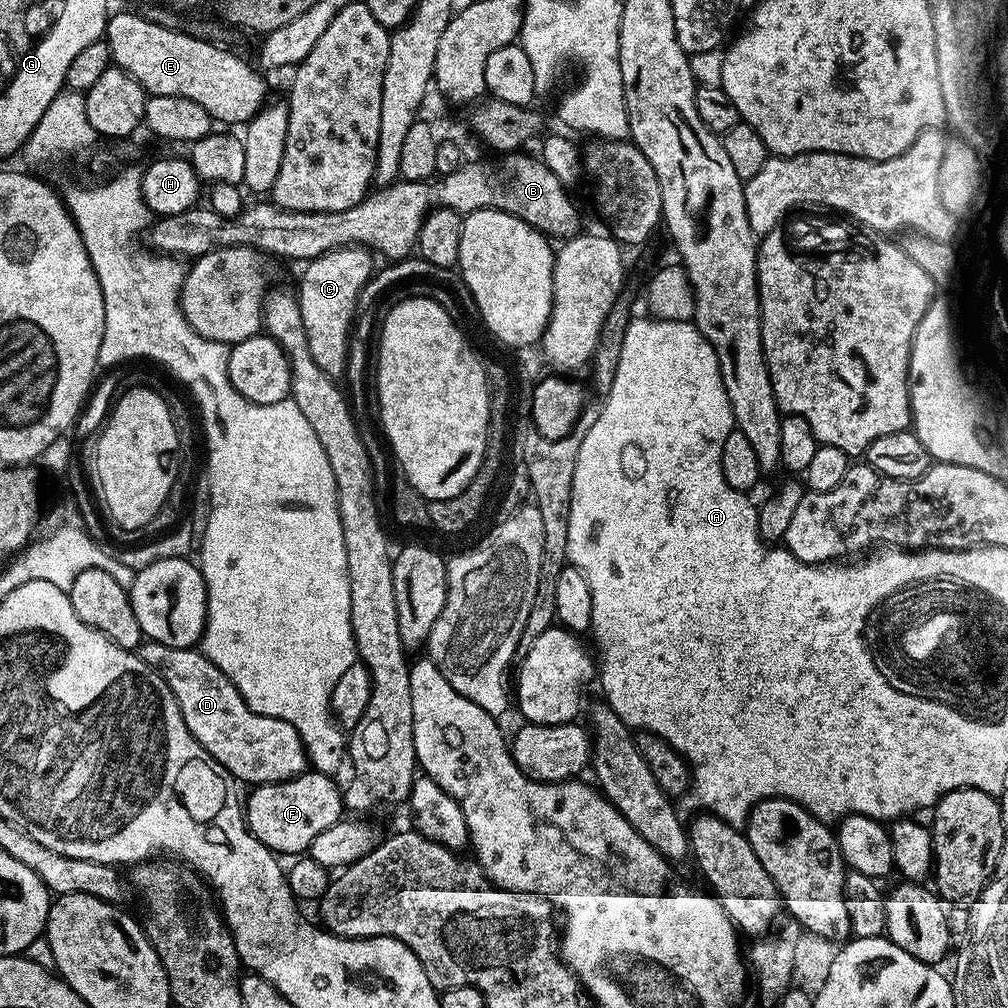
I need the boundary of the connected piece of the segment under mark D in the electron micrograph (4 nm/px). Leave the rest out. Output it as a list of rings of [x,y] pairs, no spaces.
[[[148,640],[141,643],[138,655],[146,662],[146,666],[150,666],[160,675],[166,686],[170,686],[170,694],[174,694],[174,702],[182,714],[182,722],[186,722],[186,730],[190,730],[192,737],[231,774],[233,780],[245,780],[248,786],[277,784],[309,771],[308,751],[304,749],[294,726],[290,726],[290,722],[282,722],[282,718],[270,718],[266,714],[250,710],[242,694],[238,694],[234,682],[230,682],[226,674],[222,674],[222,670],[218,670],[218,666],[214,666],[214,662],[210,662],[210,658],[206,658],[203,652],[195,647],[171,648]]]

